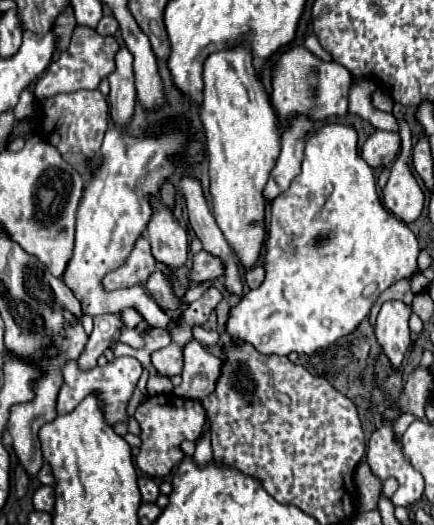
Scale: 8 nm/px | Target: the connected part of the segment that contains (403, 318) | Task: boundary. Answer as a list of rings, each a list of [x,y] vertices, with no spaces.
[[[388,301],[380,307],[380,313],[376,317],[374,333],[376,341],[386,353],[386,357],[392,361],[392,365],[400,365],[404,359],[404,353],[410,349],[410,329],[408,319],[412,315],[412,309],[404,305],[402,301]]]

